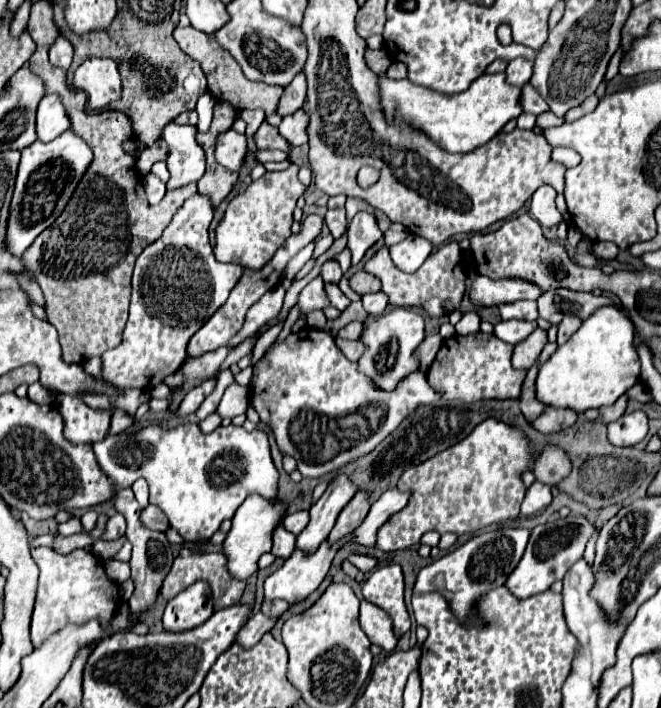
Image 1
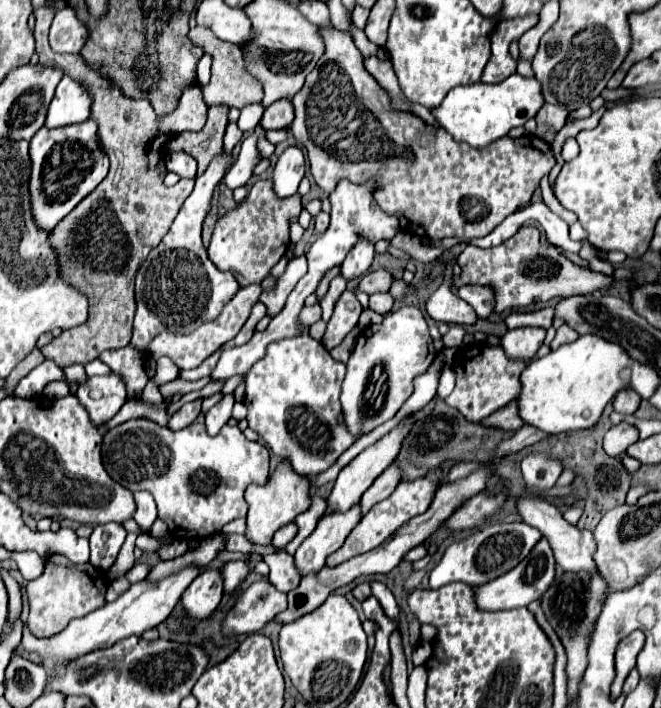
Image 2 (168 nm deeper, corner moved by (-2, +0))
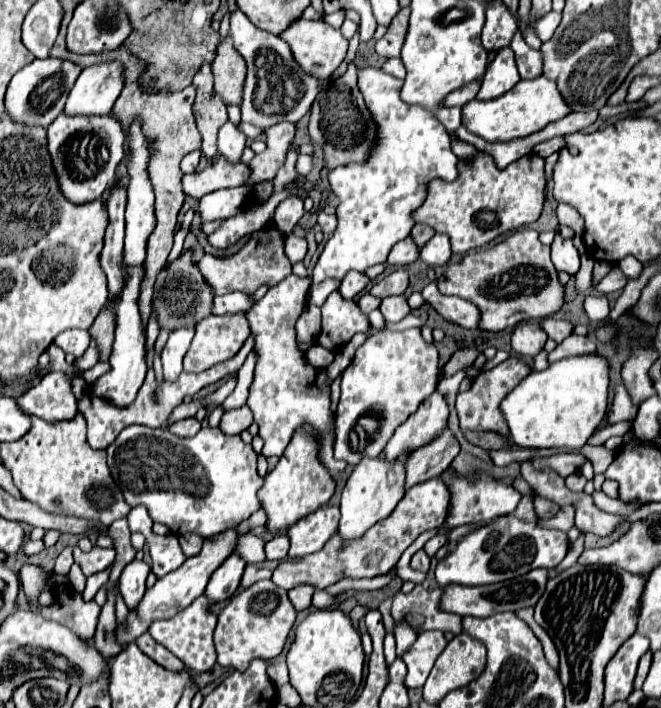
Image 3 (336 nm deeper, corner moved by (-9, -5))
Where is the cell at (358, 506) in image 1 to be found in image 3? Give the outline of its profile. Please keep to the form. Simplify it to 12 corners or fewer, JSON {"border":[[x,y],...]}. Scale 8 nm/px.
{"border":[[448,428],[404,464],[408,490],[436,478],[460,452]]}

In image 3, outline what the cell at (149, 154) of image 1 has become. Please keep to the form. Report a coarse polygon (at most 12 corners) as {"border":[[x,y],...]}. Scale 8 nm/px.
{"border":[[210,64],[196,88],[194,116],[202,134],[202,154],[216,156],[216,138],[228,120],[224,102],[214,94]]}

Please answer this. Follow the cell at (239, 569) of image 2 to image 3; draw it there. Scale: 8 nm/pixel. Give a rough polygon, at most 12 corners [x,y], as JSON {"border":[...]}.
{"border":[[248,564],[240,588],[250,588],[258,580],[270,578],[270,570]]}

